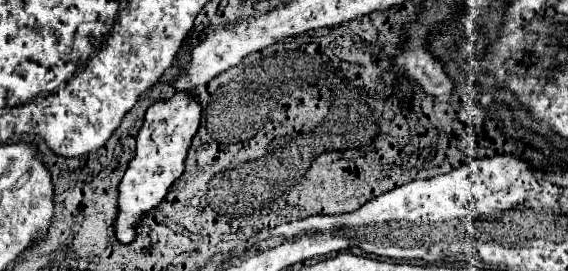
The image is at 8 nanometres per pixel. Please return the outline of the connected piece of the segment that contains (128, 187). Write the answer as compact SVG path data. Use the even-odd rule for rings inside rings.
M176 90L172 98L152 104L146 112L144 124L136 138L136 156L130 160L128 170L118 186L118 216L114 220L116 240L130 244L136 238L136 226L148 216L168 194L170 186L184 172L184 160L188 146L198 132L202 106L190 92Z

